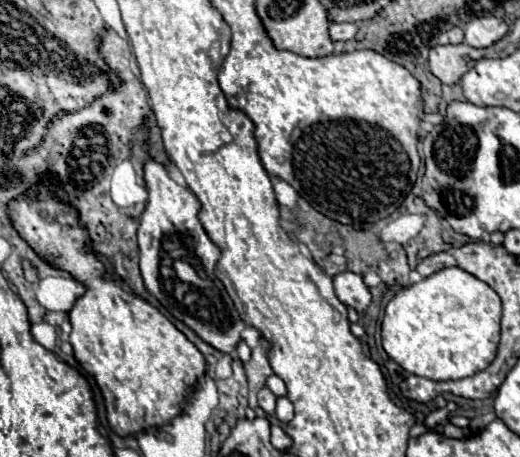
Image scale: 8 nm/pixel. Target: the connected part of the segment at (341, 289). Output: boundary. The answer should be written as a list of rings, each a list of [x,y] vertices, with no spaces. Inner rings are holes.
[[[340,272],[334,276],[334,290],[336,296],[346,304],[356,308],[358,312],[364,312],[370,304],[370,292],[364,284],[360,274],[354,272]]]

